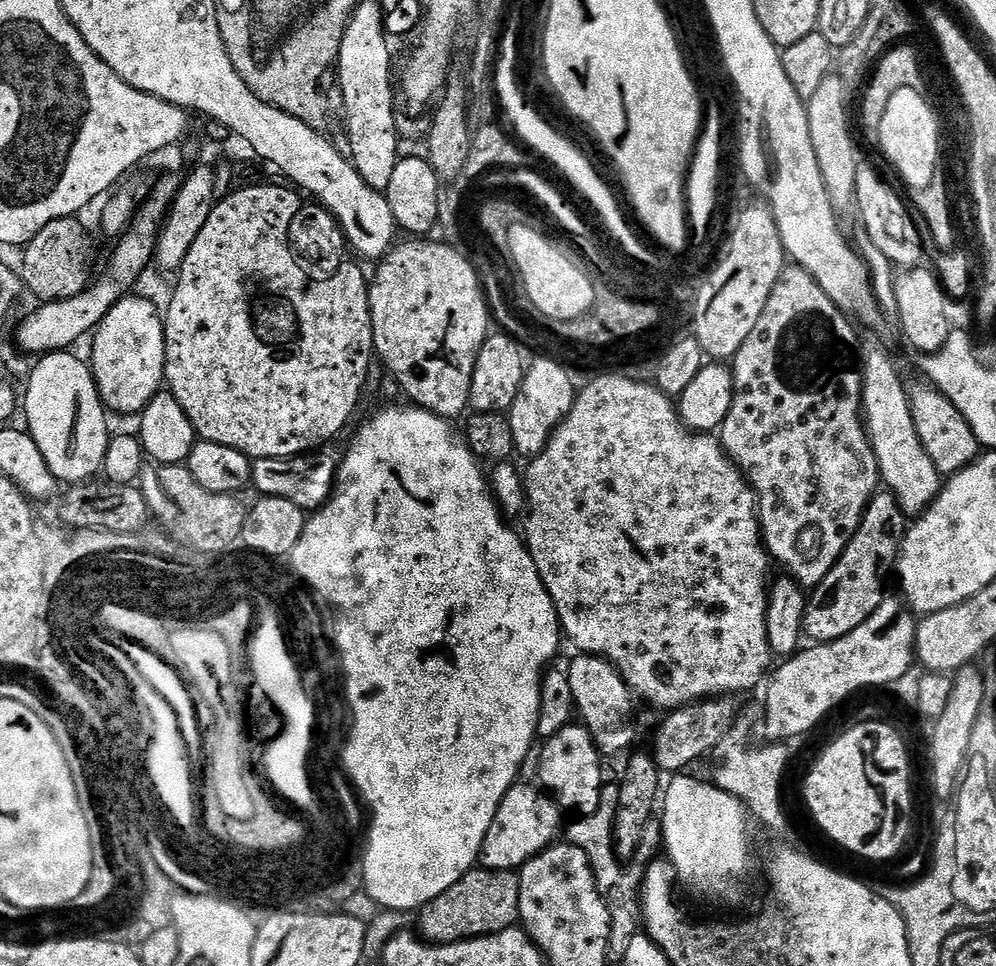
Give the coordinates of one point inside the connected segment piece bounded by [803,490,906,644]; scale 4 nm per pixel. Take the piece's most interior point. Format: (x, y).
(854, 588)

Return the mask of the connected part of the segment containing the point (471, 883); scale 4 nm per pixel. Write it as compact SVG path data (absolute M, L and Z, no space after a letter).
M477 866L419 909L419 935L429 944L453 944L515 928L520 919L519 893L520 877L515 871Z

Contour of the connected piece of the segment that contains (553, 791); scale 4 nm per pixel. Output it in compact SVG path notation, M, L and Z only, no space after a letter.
M573 722L543 741L542 747L544 749L540 752L539 783L543 791L551 796L565 813L576 812L572 814L577 817L594 814L594 810L598 810L600 791L604 789L606 777L604 768L600 765L600 749L596 747L592 731L583 723Z

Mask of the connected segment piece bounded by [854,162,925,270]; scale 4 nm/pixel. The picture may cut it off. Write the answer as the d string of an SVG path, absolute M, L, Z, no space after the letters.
M861 162L860 165L858 166L858 178L854 178L854 190L856 191L856 202L854 205L855 211L860 211L860 220L862 223L862 231L870 238L870 242L874 242L874 246L878 246L878 250L882 250L882 254L886 254L886 258L890 258L890 262L892 263L893 266L895 266L897 269L900 270L911 270L914 268L921 267L925 263L924 260L924 240L925 237L922 235L920 237L920 232L918 229L916 229L916 224L914 221L912 221L912 216L913 213L910 211L908 213L908 208L906 205L904 205L904 200L902 197L899 196L898 193L895 192L894 189L891 188L890 185L887 184L886 181L883 180L882 177L879 176L878 173L875 172L874 169L871 168L870 165L867 164L867 162Z

